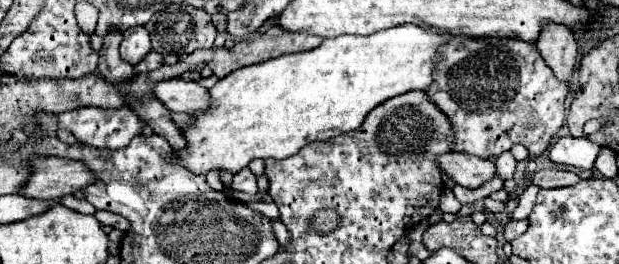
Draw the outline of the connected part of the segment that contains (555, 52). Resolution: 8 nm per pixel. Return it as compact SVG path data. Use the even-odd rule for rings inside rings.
M545 25L535 45L555 77L569 85L577 63L577 41L573 33L563 25Z

